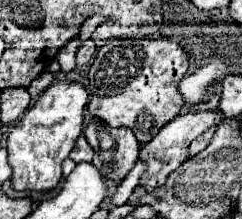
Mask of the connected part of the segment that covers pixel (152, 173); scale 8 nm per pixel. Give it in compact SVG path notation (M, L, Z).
M200 110L200 112L180 114L176 120L162 126L162 130L156 134L156 138L152 138L152 142L144 144L142 150L140 150L140 158L144 158L148 162L148 170L140 178L140 184L146 186L146 190L154 190L154 188L162 186L166 182L168 174L174 172L188 158L188 144L192 140L196 140L204 130L208 130L212 124L216 124L222 118L224 116L220 114L220 110Z

